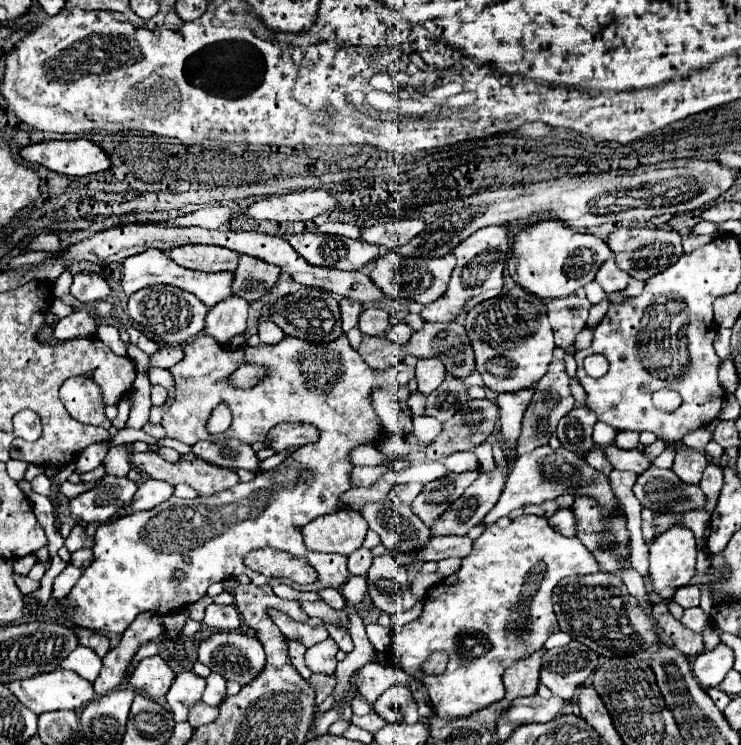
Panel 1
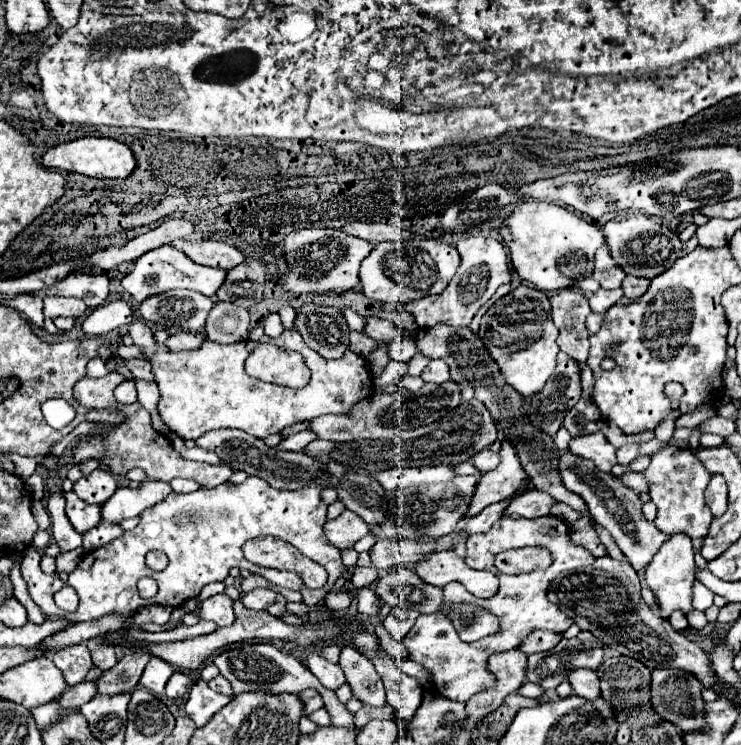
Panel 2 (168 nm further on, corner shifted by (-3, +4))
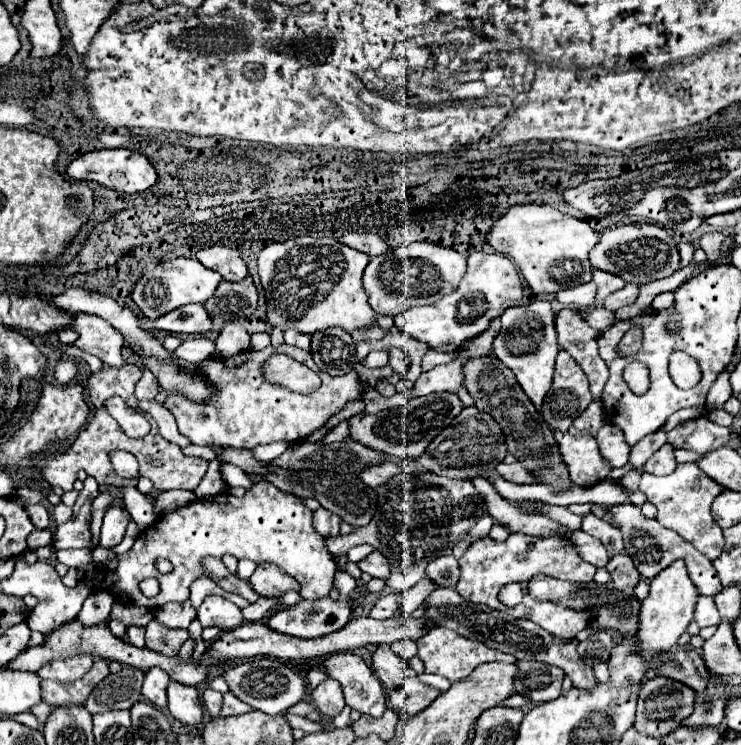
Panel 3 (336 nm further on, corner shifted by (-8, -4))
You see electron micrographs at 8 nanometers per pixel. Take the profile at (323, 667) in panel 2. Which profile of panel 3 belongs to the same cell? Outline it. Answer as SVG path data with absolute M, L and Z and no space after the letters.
M324 680L318 688L314 688L312 692L312 702L316 704L318 712L324 716L338 716L344 708L344 700L342 700L342 688L338 688L336 680Z

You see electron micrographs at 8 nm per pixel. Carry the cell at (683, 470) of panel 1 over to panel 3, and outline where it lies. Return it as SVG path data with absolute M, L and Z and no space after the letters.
M678 464L670 476L650 476L648 472L642 474L640 490L646 494L648 502L652 502L658 510L656 520L664 526L686 538L694 548L698 548L708 560L716 560L724 548L722 528L714 522L710 514L712 500L724 490L716 484L710 476L706 476L698 464Z

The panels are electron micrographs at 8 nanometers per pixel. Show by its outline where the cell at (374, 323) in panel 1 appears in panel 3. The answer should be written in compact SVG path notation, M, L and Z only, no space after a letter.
M392 348L390 350L390 366L400 376L406 376L408 370L410 370L410 358L408 358L408 354L402 352L402 350L398 350L398 348Z

